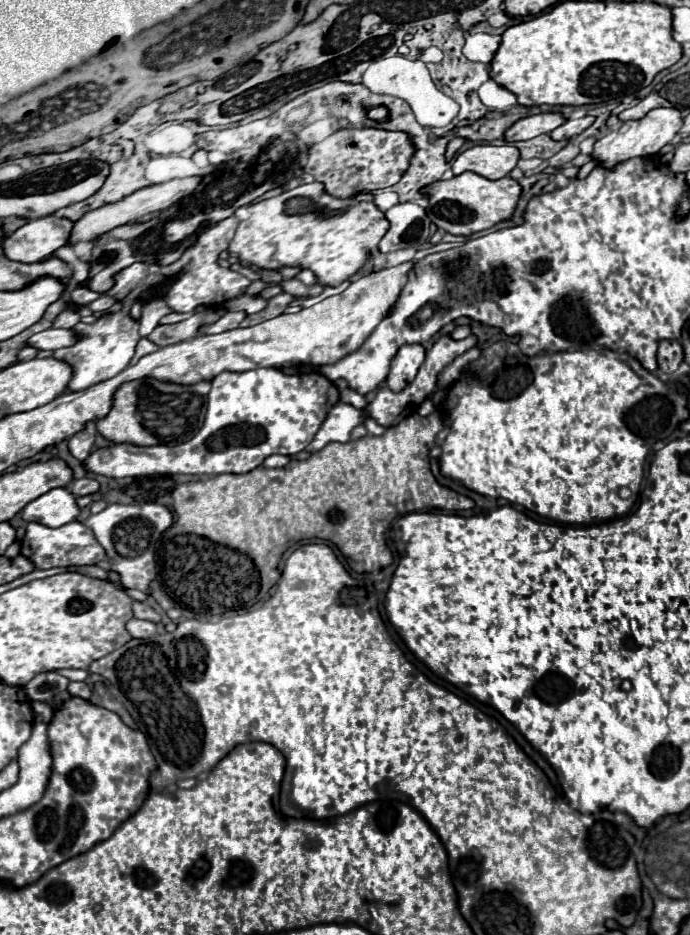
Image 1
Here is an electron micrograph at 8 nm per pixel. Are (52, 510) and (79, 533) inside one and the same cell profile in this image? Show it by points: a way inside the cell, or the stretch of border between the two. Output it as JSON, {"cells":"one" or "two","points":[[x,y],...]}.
{"cells":"two","points":[[28,523],[40,522],[43,526],[48,526],[49,528],[60,528],[65,524],[69,524],[69,522],[79,519]]}

